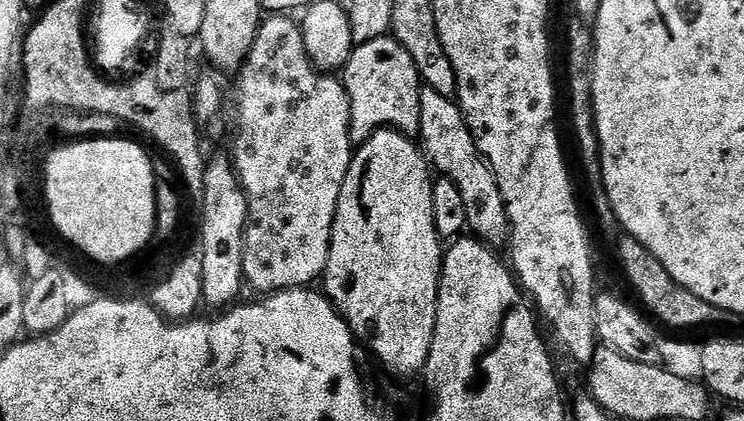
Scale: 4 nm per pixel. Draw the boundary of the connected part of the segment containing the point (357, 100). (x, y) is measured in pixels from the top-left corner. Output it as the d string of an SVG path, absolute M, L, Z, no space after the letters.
M391 35L374 42L356 44L348 65L342 70L344 86L352 106L353 141L369 140L379 128L394 128L405 134L420 131L422 81L414 58Z

